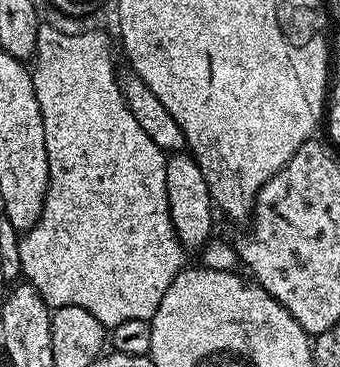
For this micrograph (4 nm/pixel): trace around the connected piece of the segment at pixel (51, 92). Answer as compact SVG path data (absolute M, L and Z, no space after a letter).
M39 26L32 74L44 121L50 180L40 221L18 240L25 282L34 286L51 309L80 305L107 329L120 321L148 321L187 262L187 252L170 219L165 188L167 152L158 148L132 117L122 96L119 72L114 72L110 39L104 32L78 31L73 35L58 27Z

